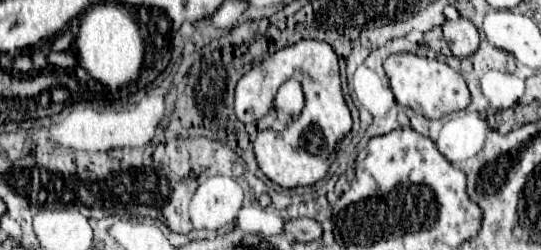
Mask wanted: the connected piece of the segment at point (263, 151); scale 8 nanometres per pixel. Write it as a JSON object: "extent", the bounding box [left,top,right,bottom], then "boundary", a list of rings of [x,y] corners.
{"extent":[235,39,353,189],"boundary":[[[303,39],[291,47],[279,49],[273,57],[255,65],[235,89],[235,115],[243,123],[251,123],[263,117],[275,99],[277,89],[287,81],[297,79],[305,93],[305,107],[295,123],[283,131],[261,131],[255,139],[255,157],[259,169],[279,187],[295,189],[307,187],[321,181],[335,157],[337,141],[343,139],[352,129],[353,121],[349,107],[345,105],[339,81],[337,55],[329,43]]]}

